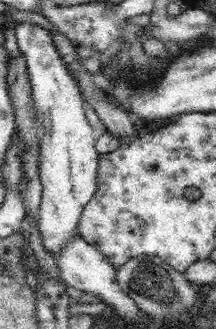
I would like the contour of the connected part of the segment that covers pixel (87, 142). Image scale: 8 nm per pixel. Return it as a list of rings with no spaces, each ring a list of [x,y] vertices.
[[[28,23],[16,26],[19,49],[26,52],[30,62],[32,94],[41,126],[39,175],[43,194],[38,224],[43,245],[52,253],[76,229],[80,212],[96,192],[100,154],[92,137],[93,128],[84,115],[83,96],[61,63],[62,58],[56,53],[48,31]]]

